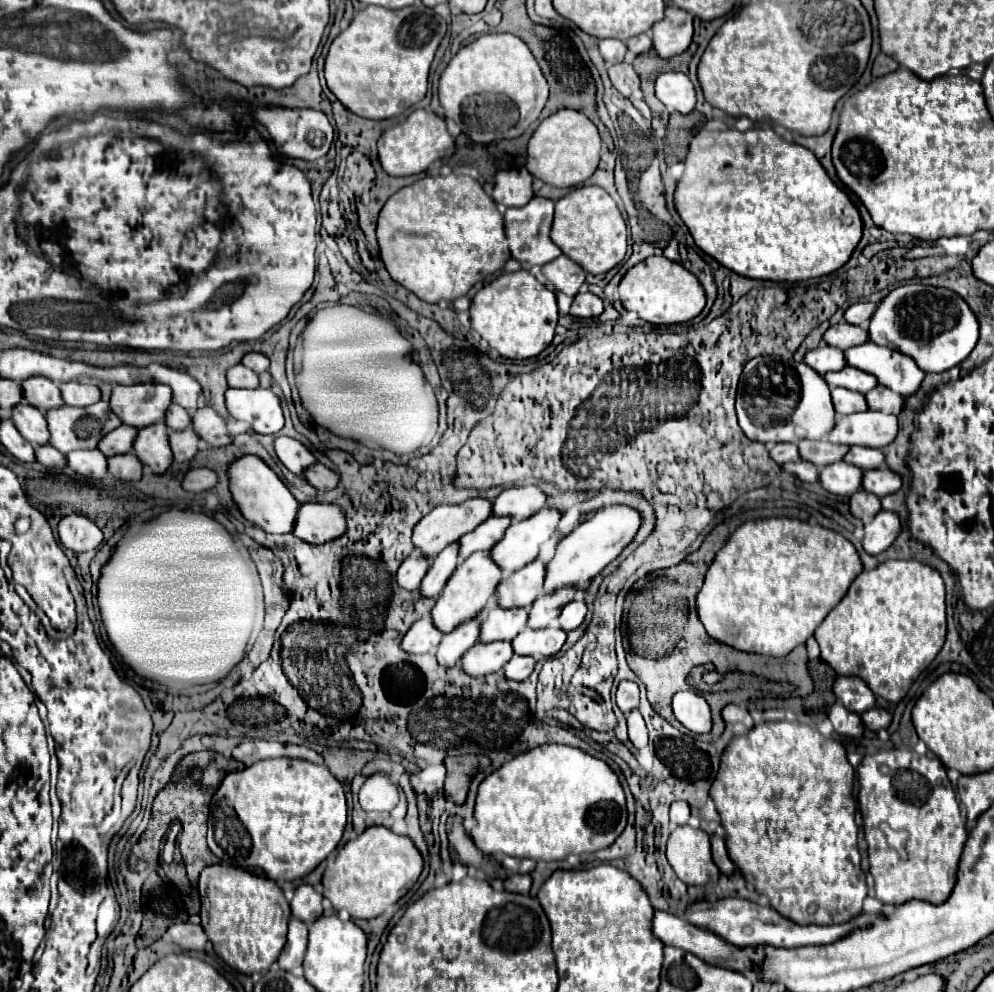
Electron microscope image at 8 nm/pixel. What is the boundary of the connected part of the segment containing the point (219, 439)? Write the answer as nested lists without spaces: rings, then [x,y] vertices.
[[[210,406],[198,408],[198,412],[194,412],[192,428],[198,432],[198,436],[202,440],[206,440],[212,446],[228,446],[228,444],[232,444],[226,422]]]

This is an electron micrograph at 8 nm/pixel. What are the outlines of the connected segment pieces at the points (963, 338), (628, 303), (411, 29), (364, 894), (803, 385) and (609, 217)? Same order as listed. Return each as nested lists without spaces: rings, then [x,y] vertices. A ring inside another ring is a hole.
[[[906,284],[892,290],[876,308],[868,326],[870,342],[888,346],[916,360],[922,372],[946,372],[958,366],[978,342],[978,320],[968,304],[946,288]]]
[[[650,256],[644,262],[632,266],[618,286],[620,302],[626,310],[638,312],[638,316],[652,324],[680,324],[696,318],[706,306],[706,292],[698,278],[682,264],[664,256]]]
[[[422,2],[400,10],[368,6],[330,44],[324,64],[326,84],[350,112],[362,118],[400,116],[426,96],[430,64],[446,28],[446,20]]]
[[[384,826],[366,828],[356,840],[346,842],[334,862],[326,868],[326,898],[336,910],[348,910],[352,918],[376,918],[388,906],[396,904],[406,892],[406,882],[416,882],[424,868],[420,850],[408,836],[394,834]]]
[[[774,356],[752,358],[740,376],[736,394],[736,412],[742,432],[756,442],[798,442],[798,440],[824,440],[826,432],[834,426],[834,406],[830,388],[824,378],[810,370],[804,362],[782,362]]]
[[[582,186],[556,202],[552,240],[590,274],[606,274],[626,256],[626,224],[610,194],[600,186]]]

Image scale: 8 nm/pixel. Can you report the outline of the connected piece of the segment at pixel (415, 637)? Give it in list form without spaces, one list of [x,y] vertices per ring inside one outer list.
[[[426,616],[412,624],[412,628],[402,638],[402,648],[406,648],[406,652],[414,652],[414,654],[434,652],[436,646],[440,644],[440,640],[442,640],[442,632],[434,626],[432,618]]]

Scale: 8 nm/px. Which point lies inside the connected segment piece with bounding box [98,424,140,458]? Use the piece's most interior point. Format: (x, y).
(120, 441)

